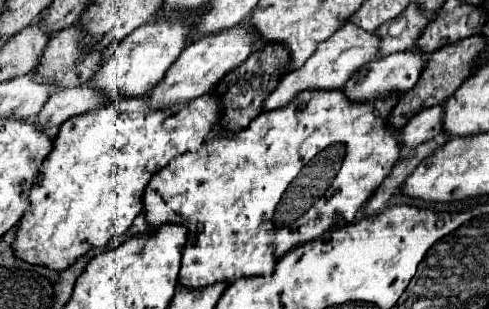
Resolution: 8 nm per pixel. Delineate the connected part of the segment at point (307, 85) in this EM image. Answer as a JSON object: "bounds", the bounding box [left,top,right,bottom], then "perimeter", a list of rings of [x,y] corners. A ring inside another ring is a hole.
{"bounds":[263,23,377,111],"perimeter":[[[345,23],[341,29],[337,29],[337,33],[333,33],[333,37],[329,37],[327,41],[323,41],[317,47],[317,51],[305,61],[305,65],[301,69],[289,71],[277,83],[273,93],[269,93],[269,97],[263,101],[263,111],[273,111],[273,109],[281,109],[281,107],[289,105],[301,91],[341,89],[341,85],[345,85],[345,81],[347,81],[349,73],[353,73],[353,69],[361,69],[361,65],[365,65],[373,59],[377,59],[377,37],[373,37],[373,33],[365,33],[361,27],[357,27],[353,23]]]}

